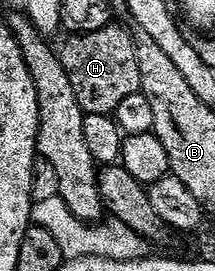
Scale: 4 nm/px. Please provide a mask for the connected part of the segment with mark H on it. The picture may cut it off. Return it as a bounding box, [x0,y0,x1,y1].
[60,24,141,115]

